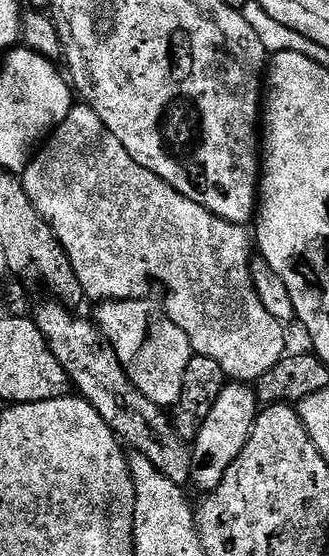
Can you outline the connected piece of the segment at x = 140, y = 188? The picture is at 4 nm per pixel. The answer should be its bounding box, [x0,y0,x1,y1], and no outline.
[21,103,288,383]

